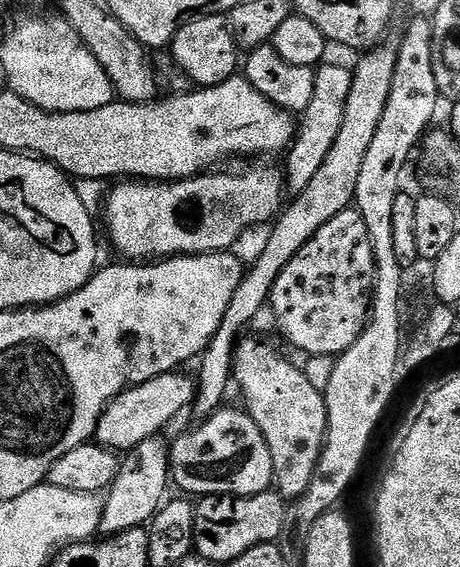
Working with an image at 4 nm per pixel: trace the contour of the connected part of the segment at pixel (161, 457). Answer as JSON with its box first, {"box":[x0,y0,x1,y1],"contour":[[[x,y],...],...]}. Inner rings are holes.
{"box":[100,436,170,537],"contour":[[[152,436],[146,442],[142,442],[138,447],[133,448],[121,459],[120,469],[114,478],[112,487],[108,489],[104,496],[104,513],[100,523],[100,532],[105,537],[116,536],[120,532],[125,532],[131,528],[143,528],[151,522],[169,495],[170,489],[170,469],[168,466],[168,454],[170,451],[167,443],[163,444],[160,436]]]}

